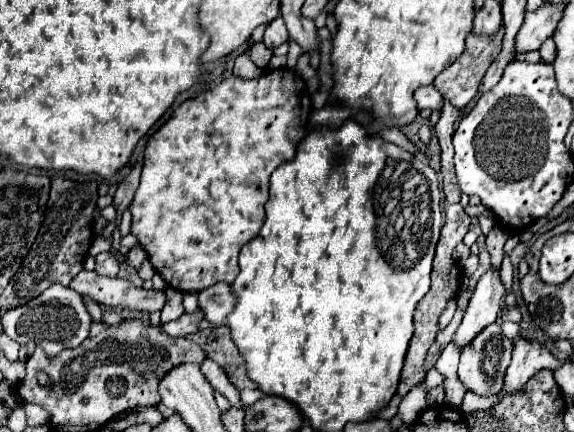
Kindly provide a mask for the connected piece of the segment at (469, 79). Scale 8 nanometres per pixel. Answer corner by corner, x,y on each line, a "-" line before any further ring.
500,27
500,31
494,33
494,35
474,35
474,33
470,33
470,35
466,37
466,49
464,49
464,53
462,53
450,67
446,67
446,69
438,75
438,79
434,81
436,89
438,89
452,105
456,105
458,109
466,107
466,105
474,99
474,95
476,95
476,91
478,91
478,85
480,85
486,69
488,69
490,63
496,59
496,55
500,53
500,47
502,47
502,27

